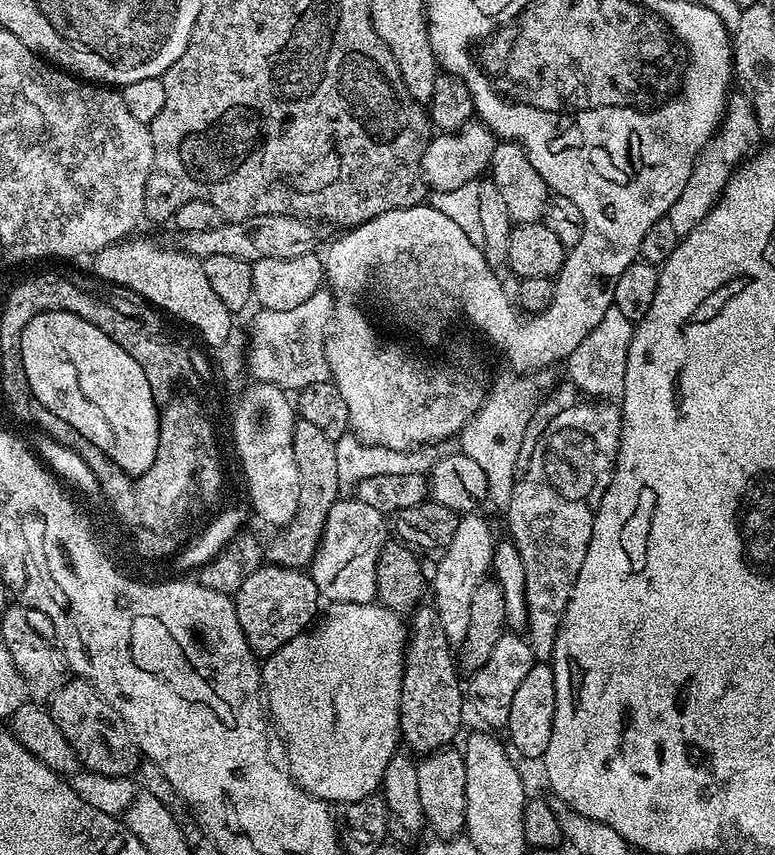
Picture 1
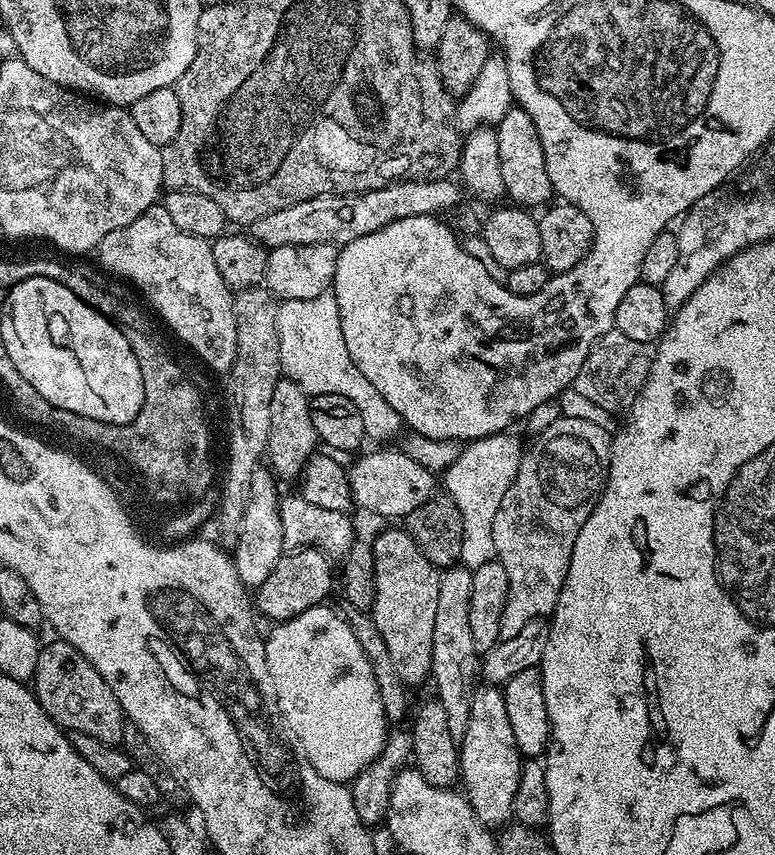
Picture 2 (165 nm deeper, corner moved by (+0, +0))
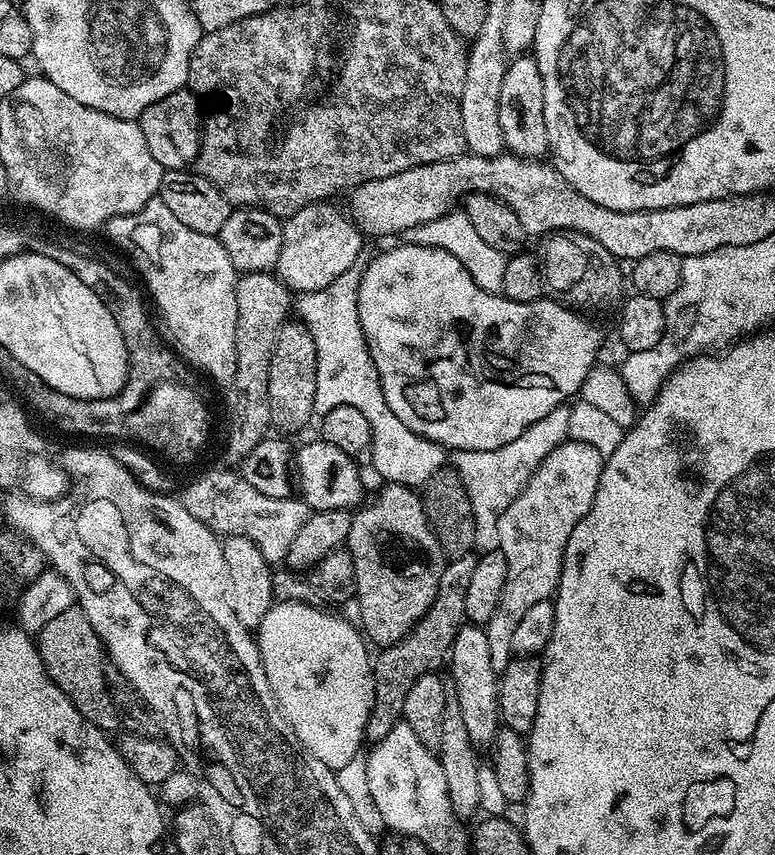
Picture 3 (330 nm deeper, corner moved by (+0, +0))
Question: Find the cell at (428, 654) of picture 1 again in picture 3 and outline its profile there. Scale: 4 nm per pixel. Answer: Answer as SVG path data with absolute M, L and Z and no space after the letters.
M385 483L383 487L353 515L346 547L354 558L354 605L360 611L359 627L373 645L389 648L430 610L446 557L428 525L421 493L404 484Z

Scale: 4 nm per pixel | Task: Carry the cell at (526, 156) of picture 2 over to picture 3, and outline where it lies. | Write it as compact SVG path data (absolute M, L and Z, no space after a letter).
M531 54L517 55L504 69L502 91L498 93L498 126L502 126L504 147L511 155L521 156L523 160L544 160L549 155L546 110L542 98L542 74L538 74L538 62Z

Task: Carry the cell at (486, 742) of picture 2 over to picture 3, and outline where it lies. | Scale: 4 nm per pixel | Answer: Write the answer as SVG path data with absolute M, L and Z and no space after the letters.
M465 622L460 627L458 634L454 634L446 664L449 669L452 667L450 686L458 694L466 734L470 734L473 744L477 746L491 745L497 730L502 727L498 706L498 674L490 662L490 642L486 642L481 625Z

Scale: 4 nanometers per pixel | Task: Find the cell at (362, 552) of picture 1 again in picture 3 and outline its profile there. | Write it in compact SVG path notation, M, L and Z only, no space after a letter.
M214 470L192 481L180 494L183 507L217 535L250 538L270 564L283 563L299 527L311 516L311 508L299 497L269 498L252 487L235 471Z

